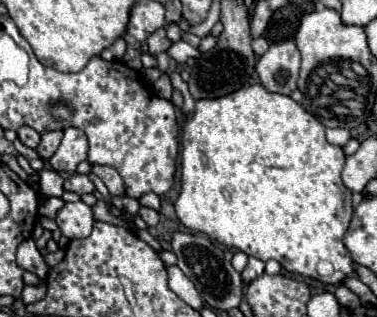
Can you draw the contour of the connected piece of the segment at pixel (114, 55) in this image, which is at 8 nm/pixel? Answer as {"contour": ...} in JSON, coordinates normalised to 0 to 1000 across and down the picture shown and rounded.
{"contour":[[[316,117],[294,148],[284,148],[284,155],[268,167],[268,180],[273,180],[279,192],[316,192],[316,186],[326,186],[332,155],[337,155],[337,129],[332,129],[326,117]]]}

